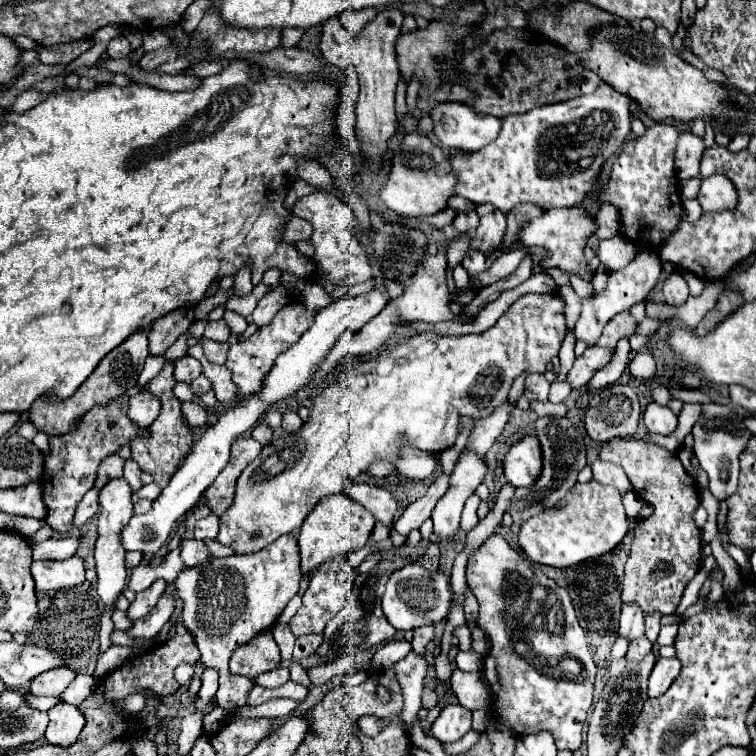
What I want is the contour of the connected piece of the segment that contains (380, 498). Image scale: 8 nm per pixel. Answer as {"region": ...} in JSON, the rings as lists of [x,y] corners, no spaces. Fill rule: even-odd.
{"region":[[[350,482],[346,486],[346,492],[360,502],[376,520],[384,522],[386,526],[392,526],[398,502],[392,496],[392,492],[388,492],[382,486],[370,486],[364,482]]]}

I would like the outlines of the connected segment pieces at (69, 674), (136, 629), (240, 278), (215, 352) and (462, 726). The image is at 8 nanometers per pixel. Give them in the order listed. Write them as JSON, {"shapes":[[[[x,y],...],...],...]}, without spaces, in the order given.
{"shapes":[[[[60,666],[60,668],[48,670],[48,672],[32,678],[28,690],[34,696],[62,696],[62,692],[74,680],[74,676],[76,676],[74,670]]],[[[162,594],[160,600],[158,600],[158,604],[154,606],[154,610],[152,610],[148,616],[136,620],[136,622],[132,624],[132,628],[126,630],[126,634],[128,634],[132,640],[154,638],[154,636],[160,632],[160,628],[168,622],[168,618],[172,616],[174,604],[176,604],[176,600],[174,600],[170,594]]],[[[242,266],[242,270],[236,274],[236,278],[234,278],[234,288],[236,288],[236,294],[238,296],[246,296],[246,294],[250,294],[252,292],[252,282],[250,282],[250,276],[252,276],[252,272],[250,272],[252,268],[250,266]]],[[[200,338],[198,344],[204,348],[204,356],[206,356],[208,362],[212,362],[212,364],[224,364],[226,352],[230,348],[228,342],[212,342],[212,340]]],[[[460,704],[446,706],[434,720],[432,732],[440,742],[456,742],[470,730],[470,720],[472,712],[462,708]]]]}

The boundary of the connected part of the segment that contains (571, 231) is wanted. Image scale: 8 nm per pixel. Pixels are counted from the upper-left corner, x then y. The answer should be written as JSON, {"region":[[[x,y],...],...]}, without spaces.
{"region":[[[552,208],[552,210],[546,210],[540,218],[528,220],[522,226],[522,230],[518,232],[516,244],[530,246],[530,248],[532,246],[548,248],[552,252],[552,258],[540,261],[544,270],[560,268],[564,272],[572,272],[572,274],[580,276],[582,280],[592,280],[592,272],[584,258],[584,246],[586,246],[586,240],[594,234],[594,230],[596,230],[594,218],[590,218],[584,210],[580,210],[580,208]]]}

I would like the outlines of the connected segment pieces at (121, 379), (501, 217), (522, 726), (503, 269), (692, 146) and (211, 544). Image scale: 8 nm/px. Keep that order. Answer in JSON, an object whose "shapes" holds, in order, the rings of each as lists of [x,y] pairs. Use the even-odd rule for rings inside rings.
{"shapes":[[[[138,330],[134,332],[124,344],[116,346],[116,350],[112,350],[108,356],[104,356],[98,364],[98,368],[88,376],[88,382],[84,382],[76,394],[72,394],[70,398],[64,398],[64,400],[58,400],[58,402],[48,402],[50,398],[48,396],[40,396],[32,408],[30,408],[30,422],[46,432],[48,436],[56,436],[56,434],[64,434],[66,430],[70,430],[76,420],[80,420],[80,416],[84,412],[88,412],[92,406],[96,404],[106,404],[108,400],[112,398],[118,398],[122,396],[132,384],[136,384],[142,368],[144,368],[144,360],[148,356],[148,338],[146,338],[146,332],[144,330]]],[[[488,204],[476,206],[475,211],[480,218],[480,225],[476,230],[476,236],[470,242],[470,250],[494,254],[504,238],[504,230],[507,228],[506,216]]],[[[500,534],[488,536],[486,542],[470,554],[466,578],[470,592],[480,604],[480,628],[486,630],[490,638],[490,658],[484,660],[484,678],[494,696],[494,716],[518,736],[546,730],[554,736],[558,750],[578,750],[592,706],[596,664],[572,602],[552,600],[554,604],[548,606],[548,600],[544,600],[538,616],[532,616],[532,624],[520,624],[524,610],[508,610],[508,606],[516,600],[526,600],[524,596],[530,594],[534,584],[548,584],[548,590],[554,590],[556,584],[532,570],[532,562],[510,548]],[[556,608],[562,608],[564,616],[556,616]]],[[[512,248],[508,252],[502,252],[500,256],[494,258],[492,266],[488,270],[484,270],[484,274],[480,274],[480,280],[484,282],[484,286],[488,286],[488,284],[508,278],[526,256],[528,256],[528,250],[524,250],[524,248]]],[[[684,132],[676,148],[676,174],[680,180],[698,176],[702,154],[704,154],[704,140],[692,132]]],[[[206,540],[204,544],[208,546],[208,552],[210,552],[210,556],[212,557],[226,557],[232,556],[232,554],[234,554],[234,552],[232,552],[232,548],[223,546],[218,541]]]]}

